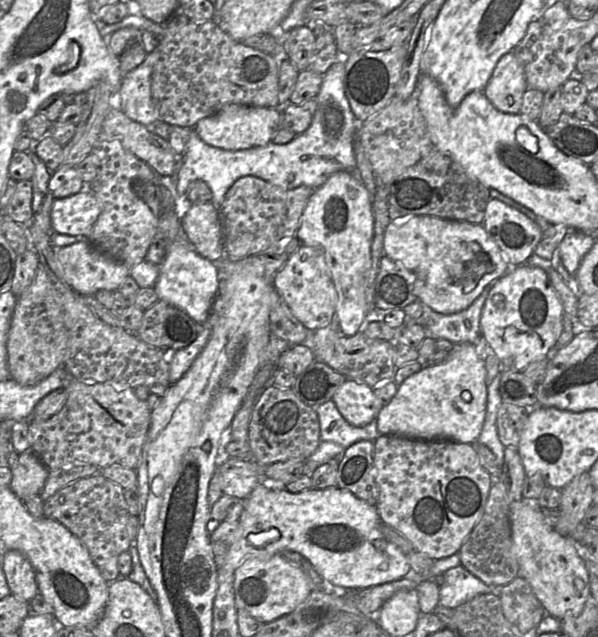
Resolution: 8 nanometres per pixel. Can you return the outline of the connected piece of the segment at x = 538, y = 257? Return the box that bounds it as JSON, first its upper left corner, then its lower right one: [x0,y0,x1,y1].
[490,189,570,271]

